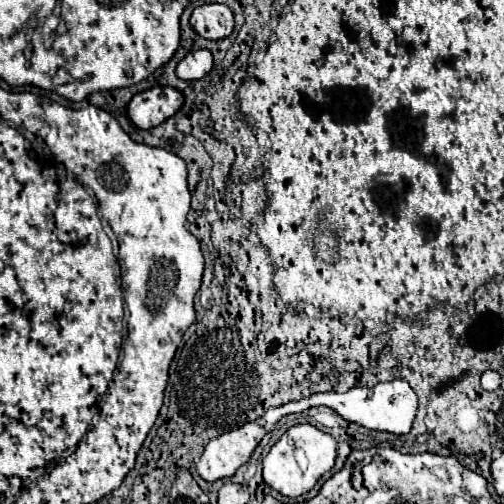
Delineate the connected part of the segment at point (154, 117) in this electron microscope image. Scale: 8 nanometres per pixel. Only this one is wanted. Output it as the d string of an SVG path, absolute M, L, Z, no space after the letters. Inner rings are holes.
M155 85L137 93L127 105L127 117L141 129L153 129L173 117L183 105L183 95L173 87Z

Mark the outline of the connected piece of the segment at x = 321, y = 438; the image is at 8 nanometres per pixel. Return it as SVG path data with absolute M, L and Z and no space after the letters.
M295 425L291 427L267 453L267 457L263 459L263 481L265 485L269 485L271 489L279 491L285 497L299 497L307 491L313 489L313 485L327 473L333 469L335 465L335 451L337 443L331 435L319 431L313 425Z

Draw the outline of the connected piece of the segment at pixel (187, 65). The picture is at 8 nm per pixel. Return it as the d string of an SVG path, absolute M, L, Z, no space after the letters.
M199 49L195 53L189 53L185 59L177 65L177 77L185 81L195 81L205 77L213 69L213 55L207 49Z

